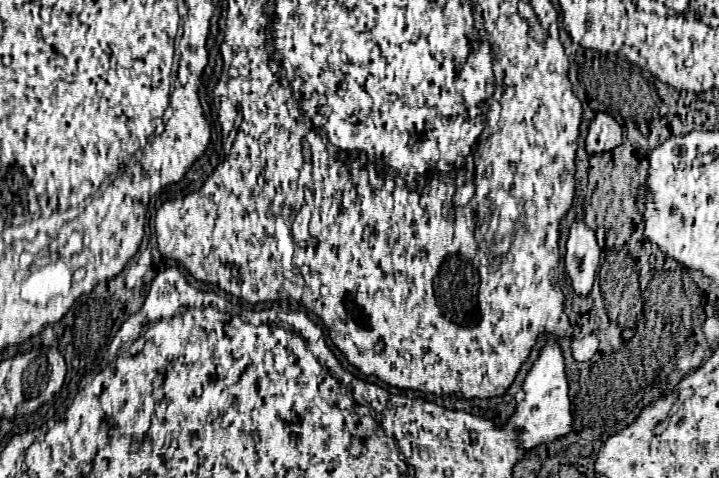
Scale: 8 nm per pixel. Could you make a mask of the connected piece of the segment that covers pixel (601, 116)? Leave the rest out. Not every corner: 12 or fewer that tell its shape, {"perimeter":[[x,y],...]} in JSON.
{"perimeter":[[597,113],[585,149],[605,153],[623,141],[621,125],[607,113]]}

